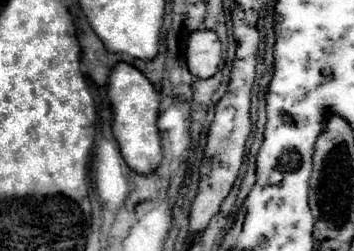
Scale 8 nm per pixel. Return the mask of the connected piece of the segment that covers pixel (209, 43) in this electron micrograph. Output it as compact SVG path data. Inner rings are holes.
M197 30L187 42L187 66L197 78L211 78L221 62L221 42L211 30Z

